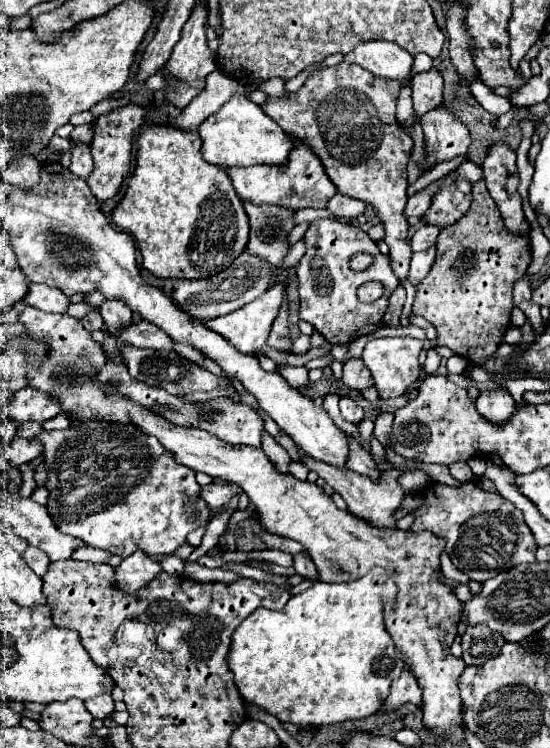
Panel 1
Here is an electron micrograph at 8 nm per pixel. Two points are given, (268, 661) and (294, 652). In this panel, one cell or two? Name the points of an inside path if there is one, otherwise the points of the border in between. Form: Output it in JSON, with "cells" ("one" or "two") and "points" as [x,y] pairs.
{"cells":"one","points":[[281,655]]}

